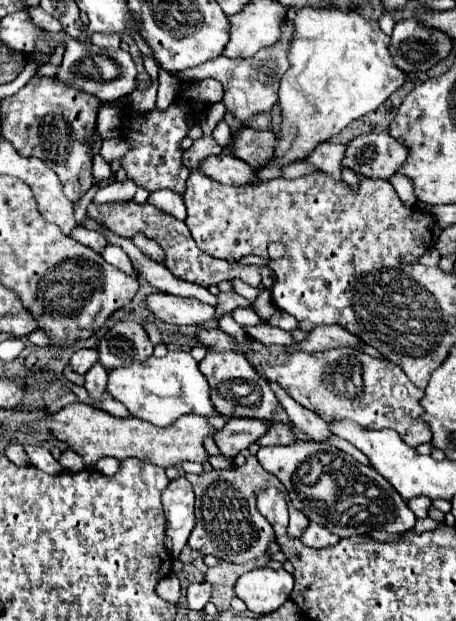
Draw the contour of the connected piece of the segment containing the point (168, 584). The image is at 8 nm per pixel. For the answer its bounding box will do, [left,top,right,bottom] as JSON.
[156,573,180,605]

